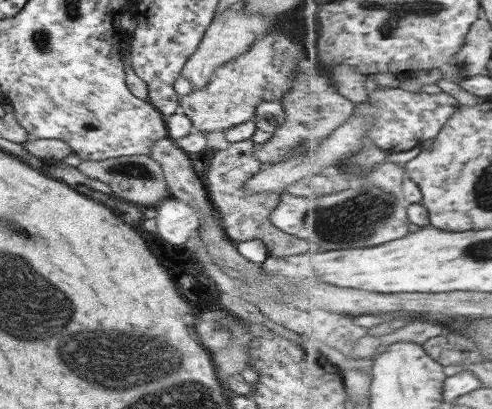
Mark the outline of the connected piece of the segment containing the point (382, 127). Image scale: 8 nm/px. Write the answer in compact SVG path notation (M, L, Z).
M387 88L369 95L369 100L357 106L357 115L372 115L377 117L377 123L371 127L370 139L373 140L377 146L388 150L389 153L403 153L403 151L411 151L415 147L420 147L421 143L429 141L429 139L436 139L449 123L455 112L461 107L461 103L455 97L447 95L447 93L435 94L433 93L416 93L404 88Z

